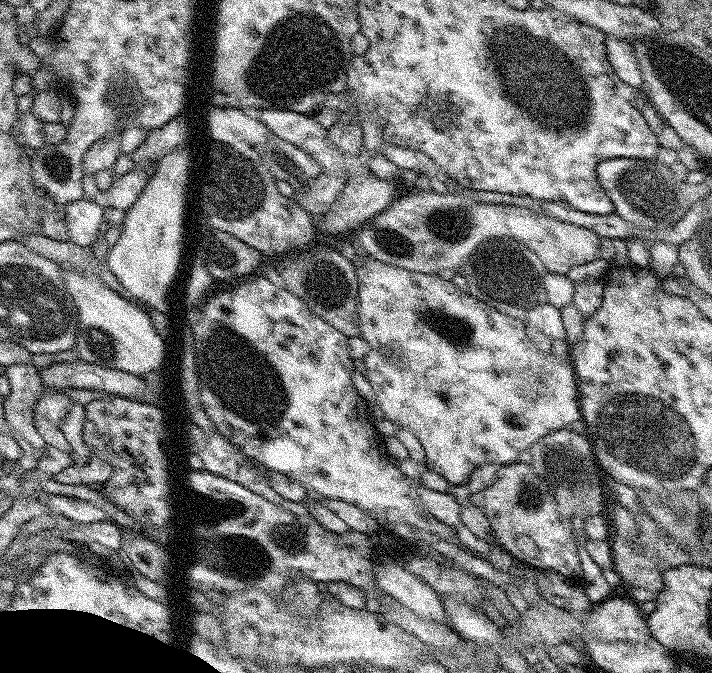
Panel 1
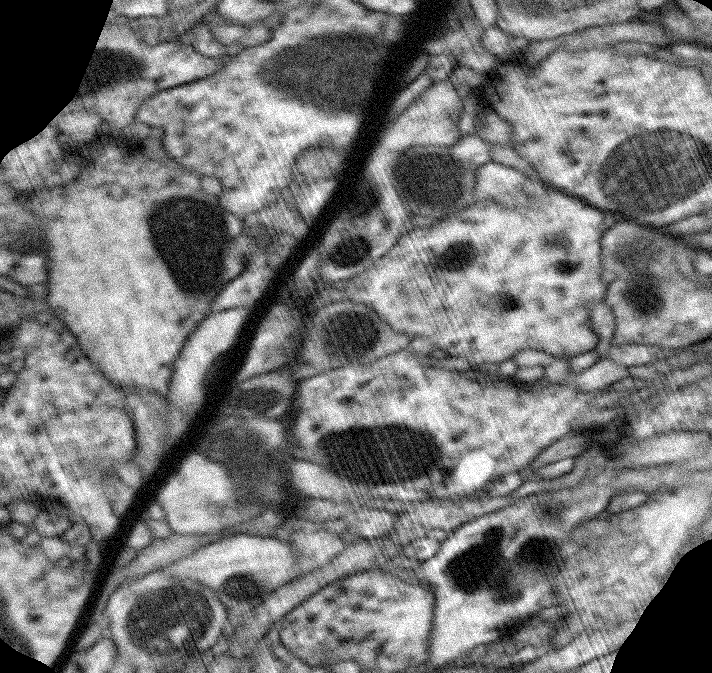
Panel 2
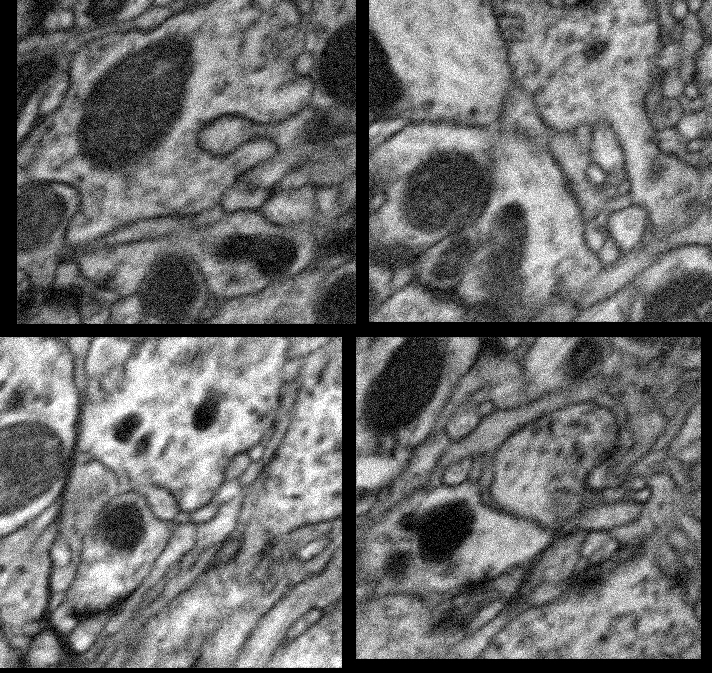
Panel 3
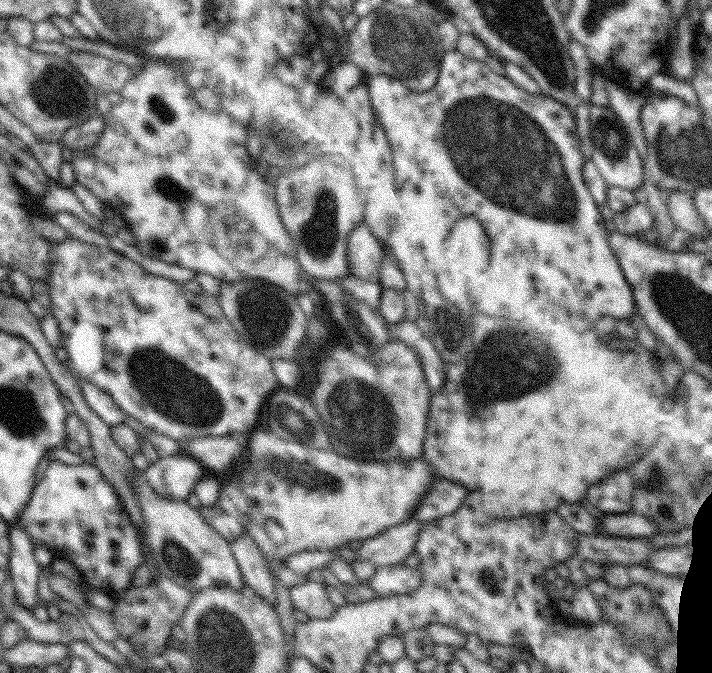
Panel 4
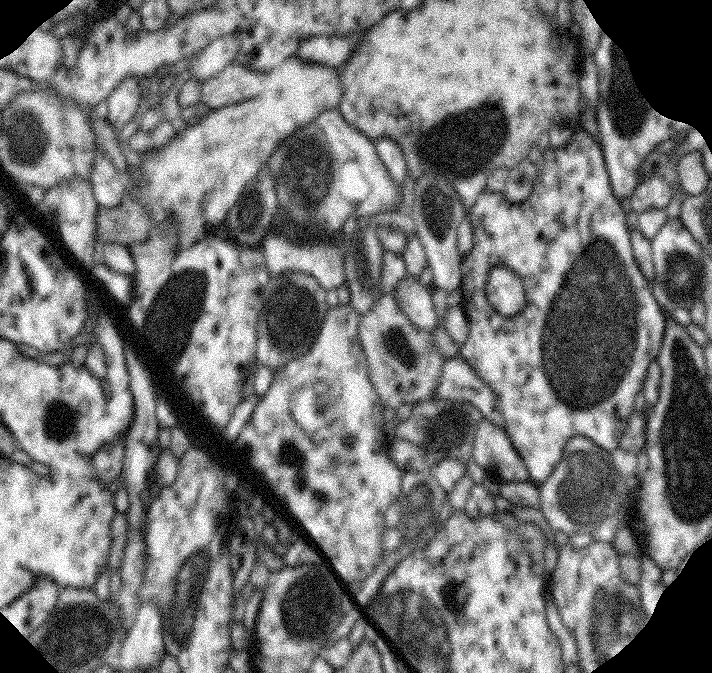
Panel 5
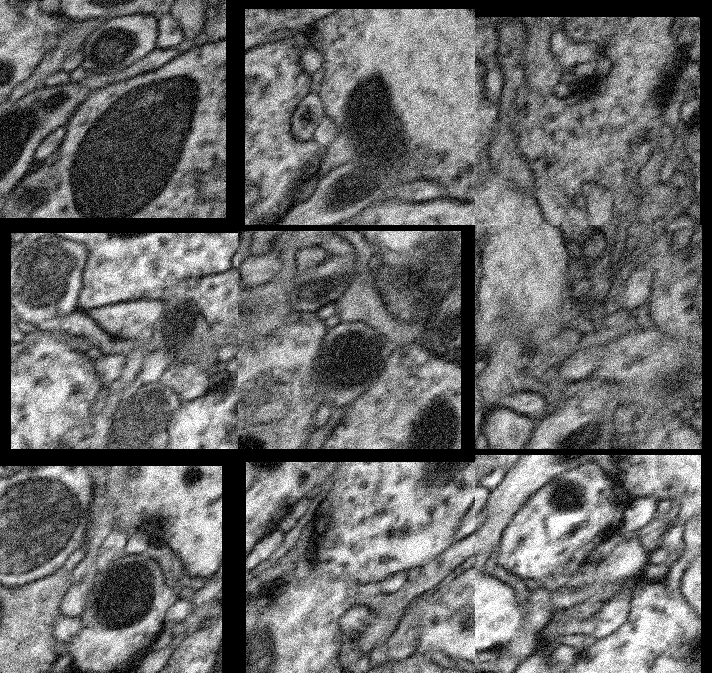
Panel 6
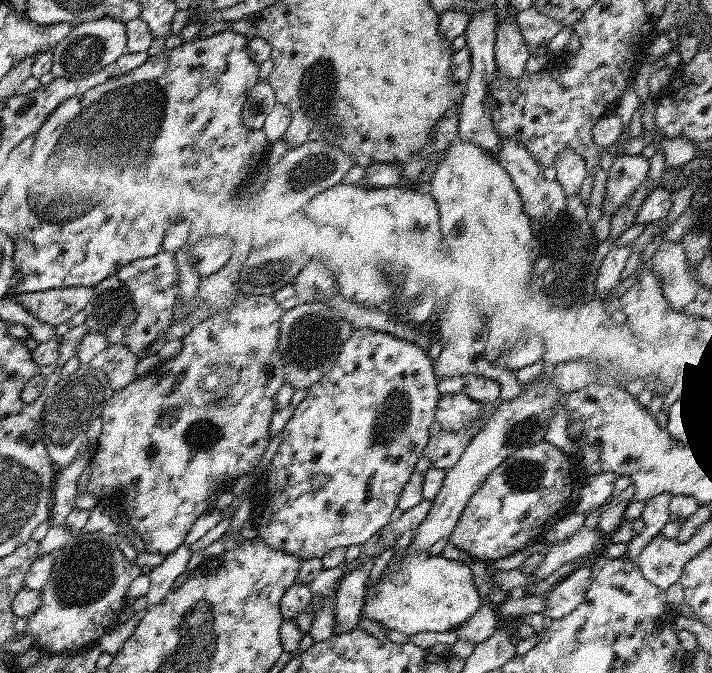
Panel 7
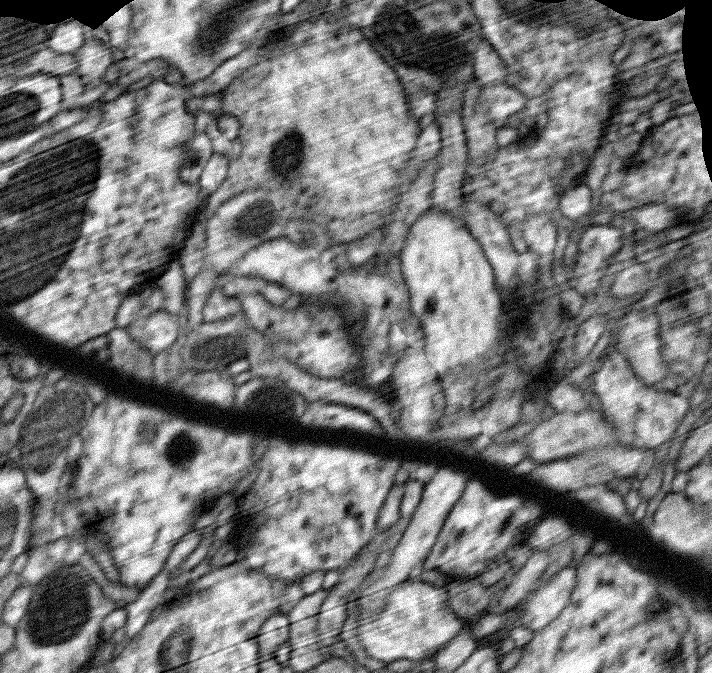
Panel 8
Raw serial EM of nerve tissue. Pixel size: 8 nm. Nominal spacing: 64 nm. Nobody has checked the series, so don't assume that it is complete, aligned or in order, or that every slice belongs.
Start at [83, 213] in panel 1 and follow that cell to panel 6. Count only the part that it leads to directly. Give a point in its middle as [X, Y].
[636, 289]

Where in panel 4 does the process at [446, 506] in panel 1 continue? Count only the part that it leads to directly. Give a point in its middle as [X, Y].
[59, 198]

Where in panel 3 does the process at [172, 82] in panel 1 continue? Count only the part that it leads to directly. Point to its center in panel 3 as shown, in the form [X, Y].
[586, 65]

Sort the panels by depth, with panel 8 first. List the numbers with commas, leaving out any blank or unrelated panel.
8, 7, 6, 5, 4, 3, 2, 1

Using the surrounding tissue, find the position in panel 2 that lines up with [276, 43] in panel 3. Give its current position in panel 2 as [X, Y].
[207, 153]

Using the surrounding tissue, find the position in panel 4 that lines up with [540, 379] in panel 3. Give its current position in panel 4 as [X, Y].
[164, 520]

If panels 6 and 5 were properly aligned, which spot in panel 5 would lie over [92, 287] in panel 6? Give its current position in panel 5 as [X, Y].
[544, 459]

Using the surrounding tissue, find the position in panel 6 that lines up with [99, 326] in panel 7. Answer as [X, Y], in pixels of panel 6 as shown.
[167, 340]

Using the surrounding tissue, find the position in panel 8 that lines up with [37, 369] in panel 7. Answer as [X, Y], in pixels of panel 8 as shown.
[16, 385]

